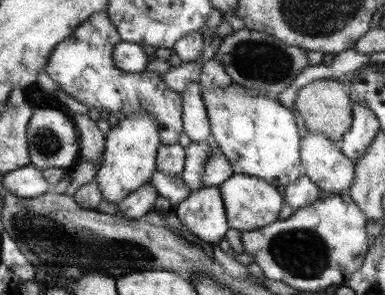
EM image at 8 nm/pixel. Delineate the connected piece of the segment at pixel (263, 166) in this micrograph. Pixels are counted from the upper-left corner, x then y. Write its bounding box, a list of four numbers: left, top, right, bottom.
[199,83,303,187]

